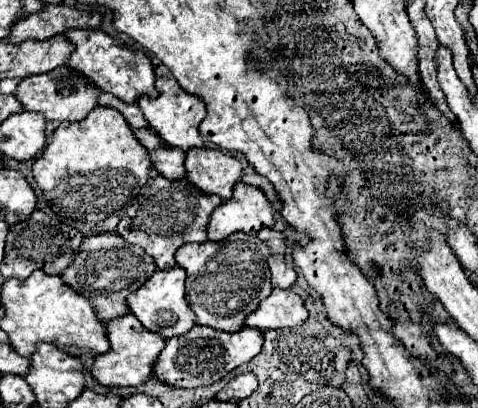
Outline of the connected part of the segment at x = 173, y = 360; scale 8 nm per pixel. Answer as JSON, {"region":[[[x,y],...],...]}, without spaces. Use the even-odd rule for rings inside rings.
{"region":[[[194,326],[186,336],[182,338],[172,338],[166,340],[166,348],[160,352],[158,360],[156,360],[156,376],[162,382],[168,382],[172,386],[178,388],[198,388],[198,386],[208,386],[214,384],[216,380],[224,378],[230,370],[234,370],[240,364],[246,364],[248,360],[252,360],[264,344],[264,332],[258,328],[250,328],[244,326],[240,332],[220,332],[220,330],[212,330],[208,326]],[[180,348],[184,348],[184,358],[180,362]]]}

